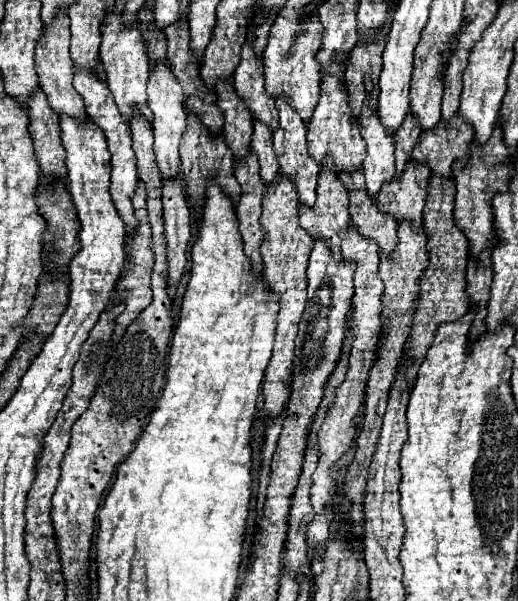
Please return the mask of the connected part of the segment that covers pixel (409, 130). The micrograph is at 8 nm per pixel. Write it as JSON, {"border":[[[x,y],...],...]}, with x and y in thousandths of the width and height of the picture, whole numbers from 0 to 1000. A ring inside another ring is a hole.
{"border":[[[795,190],[780,196],[780,210],[764,220],[764,293],[780,286],[780,276],[795,256],[795,246],[803,243],[803,233],[811,226],[811,210],[795,203]]]}

